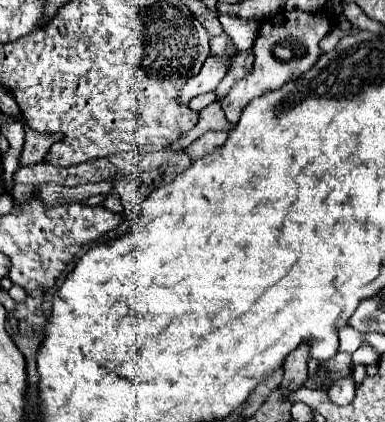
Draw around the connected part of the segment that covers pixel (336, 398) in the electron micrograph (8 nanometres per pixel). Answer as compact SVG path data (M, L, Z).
M353 375L345 377L345 379L339 379L331 389L329 389L329 399L335 403L335 405L349 405L355 397L355 385L353 385Z

